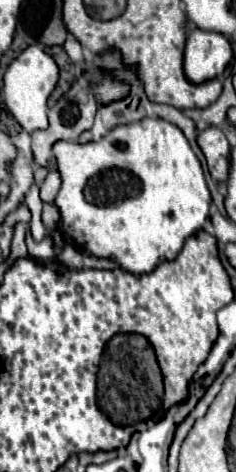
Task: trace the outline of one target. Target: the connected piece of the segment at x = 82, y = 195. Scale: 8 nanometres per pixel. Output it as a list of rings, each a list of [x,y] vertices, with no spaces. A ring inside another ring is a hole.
[[[141,119],[115,127],[97,143],[55,143],[53,153],[63,179],[55,205],[61,211],[61,233],[65,241],[73,241],[95,257],[117,259],[119,267],[129,273],[149,273],[159,261],[175,259],[185,239],[193,231],[199,231],[209,217],[211,193],[201,163],[185,135],[181,135],[181,129],[173,127],[173,123],[165,123],[163,119]]]

